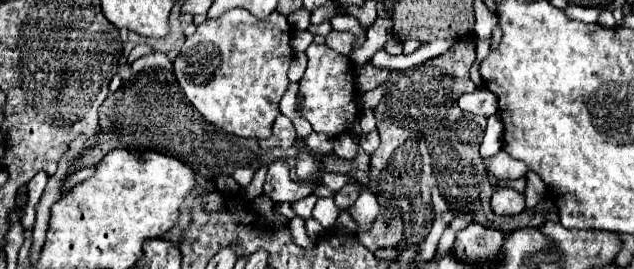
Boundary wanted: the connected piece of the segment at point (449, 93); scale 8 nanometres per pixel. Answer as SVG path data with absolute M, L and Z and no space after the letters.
M465 38L445 54L407 70L377 68L371 62L357 66L357 86L369 86L369 76L379 76L375 86L385 84L387 88L379 106L373 110L381 146L371 154L367 190L377 196L379 206L385 208L395 204L395 208L401 210L403 240L409 244L423 242L421 204L431 200L433 188L439 188L453 212L473 212L473 222L487 228L507 232L519 226L539 228L549 220L559 220L555 204L549 198L543 198L535 208L525 208L517 216L499 218L491 214L487 202L487 188L491 188L491 184L485 174L483 158L479 156L487 120L473 116L471 120L461 122L461 108L457 108L457 98L477 88L469 78L473 62L475 46Z

